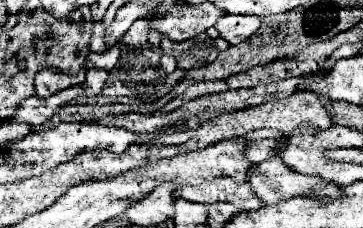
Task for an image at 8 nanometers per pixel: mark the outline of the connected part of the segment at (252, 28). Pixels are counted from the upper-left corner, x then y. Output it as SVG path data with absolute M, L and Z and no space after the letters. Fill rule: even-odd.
M222 16L216 24L216 30L220 32L220 36L228 42L228 44L240 44L246 38L250 38L258 28L260 28L262 20L258 16Z

